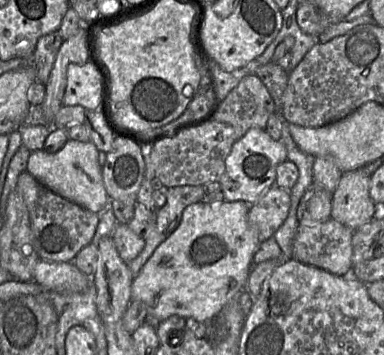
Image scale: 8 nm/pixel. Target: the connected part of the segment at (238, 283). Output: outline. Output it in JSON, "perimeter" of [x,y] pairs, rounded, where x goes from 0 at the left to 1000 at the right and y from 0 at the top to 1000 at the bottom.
{"perimeter":[[[589,563],[552,575],[518,569],[490,580],[456,651],[406,699],[349,780],[341,842],[370,851],[380,862],[385,890],[414,907],[445,890],[503,896],[539,913],[555,904],[586,856],[643,808],[659,727],[680,687],[667,648],[646,625],[648,583],[635,566]]]}

